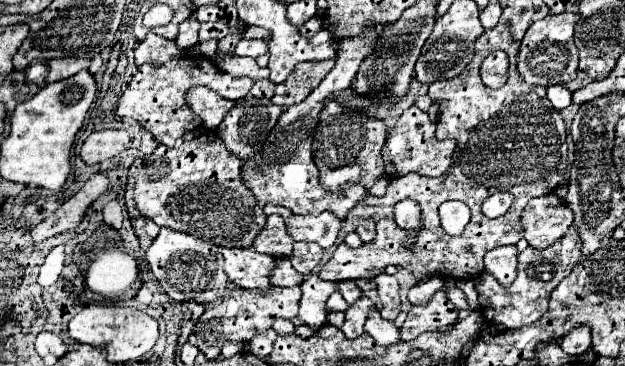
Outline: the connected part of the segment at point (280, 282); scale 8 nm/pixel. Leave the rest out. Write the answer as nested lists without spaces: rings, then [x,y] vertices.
[[[281,258],[281,260],[277,260],[277,268],[271,274],[271,284],[281,287],[296,286],[301,284],[303,277],[293,270],[289,258]]]

